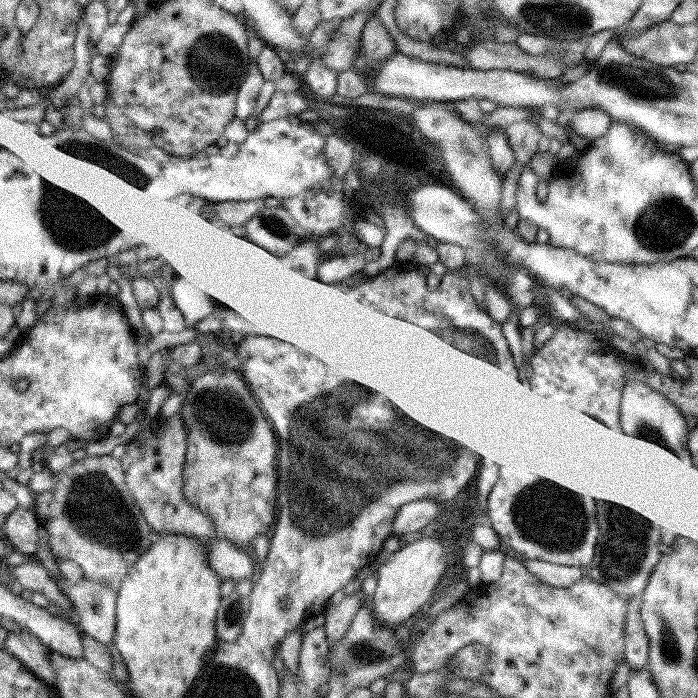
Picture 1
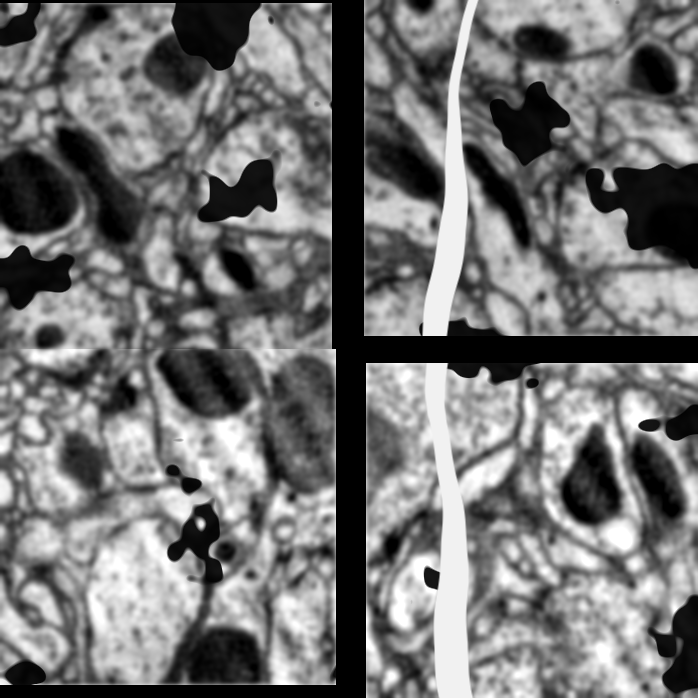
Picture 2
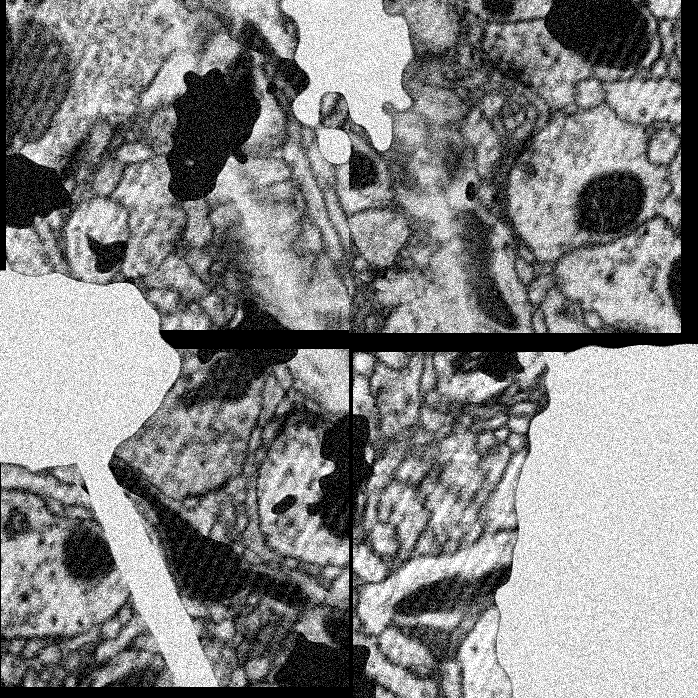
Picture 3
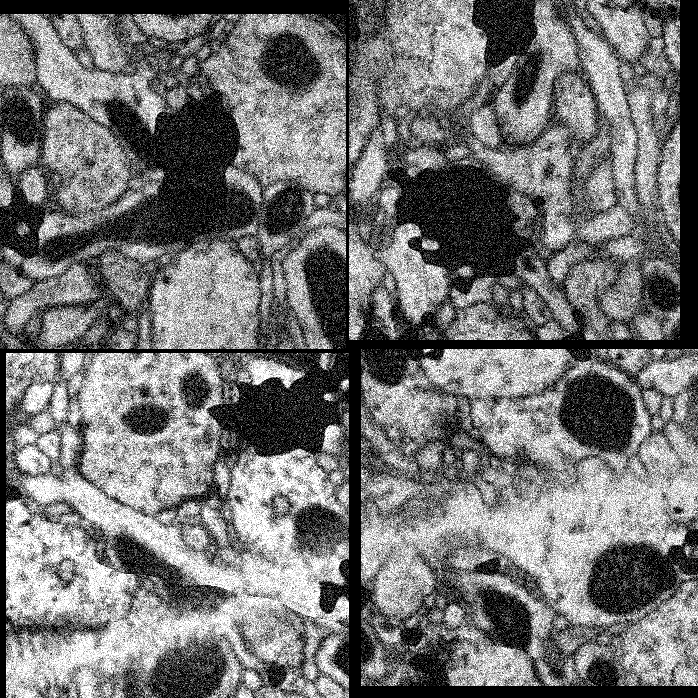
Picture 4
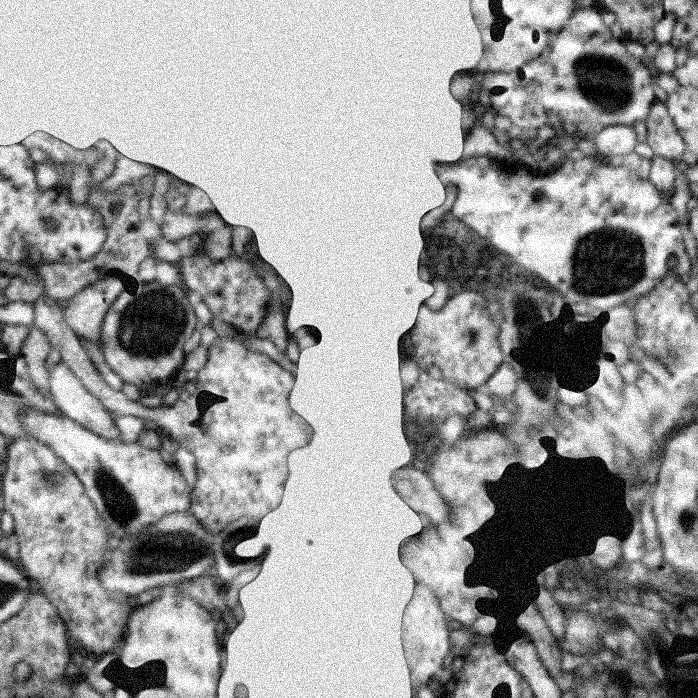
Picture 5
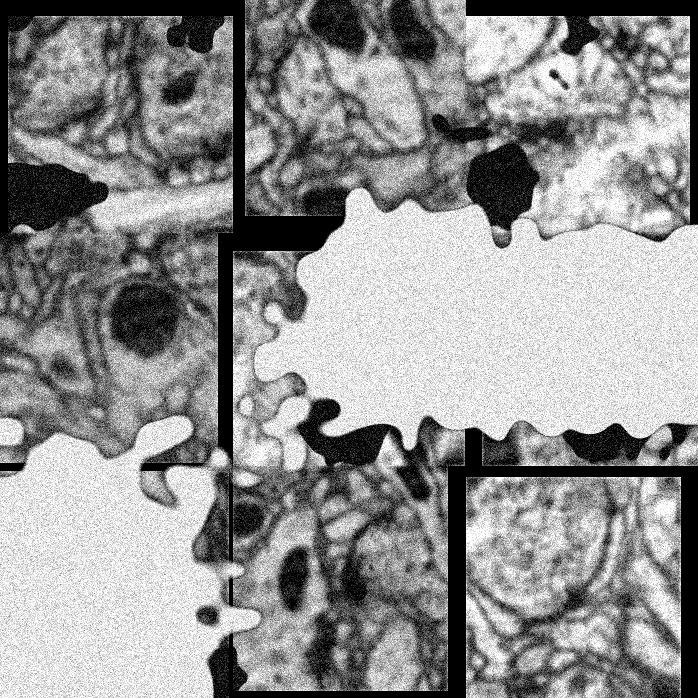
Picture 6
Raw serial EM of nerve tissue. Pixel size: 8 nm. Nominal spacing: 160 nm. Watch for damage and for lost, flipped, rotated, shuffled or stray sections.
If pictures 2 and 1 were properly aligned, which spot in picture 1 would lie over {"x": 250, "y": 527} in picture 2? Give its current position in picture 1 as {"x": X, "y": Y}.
{"x": 260, "y": 579}

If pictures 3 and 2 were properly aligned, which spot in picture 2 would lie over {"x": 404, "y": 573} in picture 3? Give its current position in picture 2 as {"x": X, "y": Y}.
{"x": 17, "y": 524}

